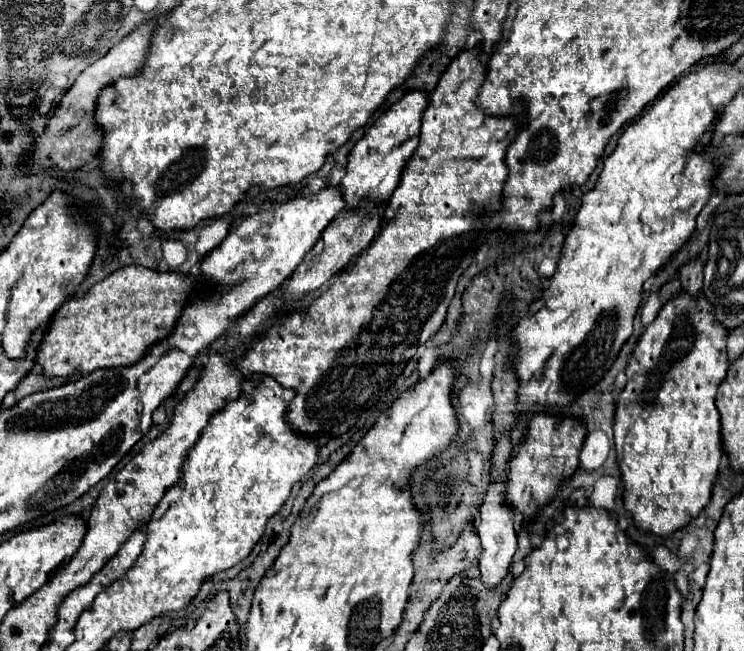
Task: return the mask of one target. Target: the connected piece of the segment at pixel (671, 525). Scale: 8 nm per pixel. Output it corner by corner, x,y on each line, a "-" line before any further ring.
680,294
676,298
672,298
656,316
656,320
652,324
646,326
642,338
638,340
634,354
628,362
626,368
626,376
628,376
628,384
626,388
620,392
618,396
618,408
616,408
616,416
614,416
614,446
616,446
616,458
618,458
618,468
620,468
620,480
622,480
622,500
624,500
624,508
632,514
634,518
634,526
644,532
644,534
656,534
662,538
668,538
670,534
674,534
676,530
682,530
688,526
690,520
694,520
710,502
710,492
712,492
712,482
718,474
718,466
722,460
722,436
720,436
720,416
718,416
718,408
714,404
718,386
724,382
726,372
728,372
728,356
726,356
726,330
714,320
712,316
712,304
708,304
708,300
704,296
700,296
696,302
692,302
692,298
688,298
688,294

